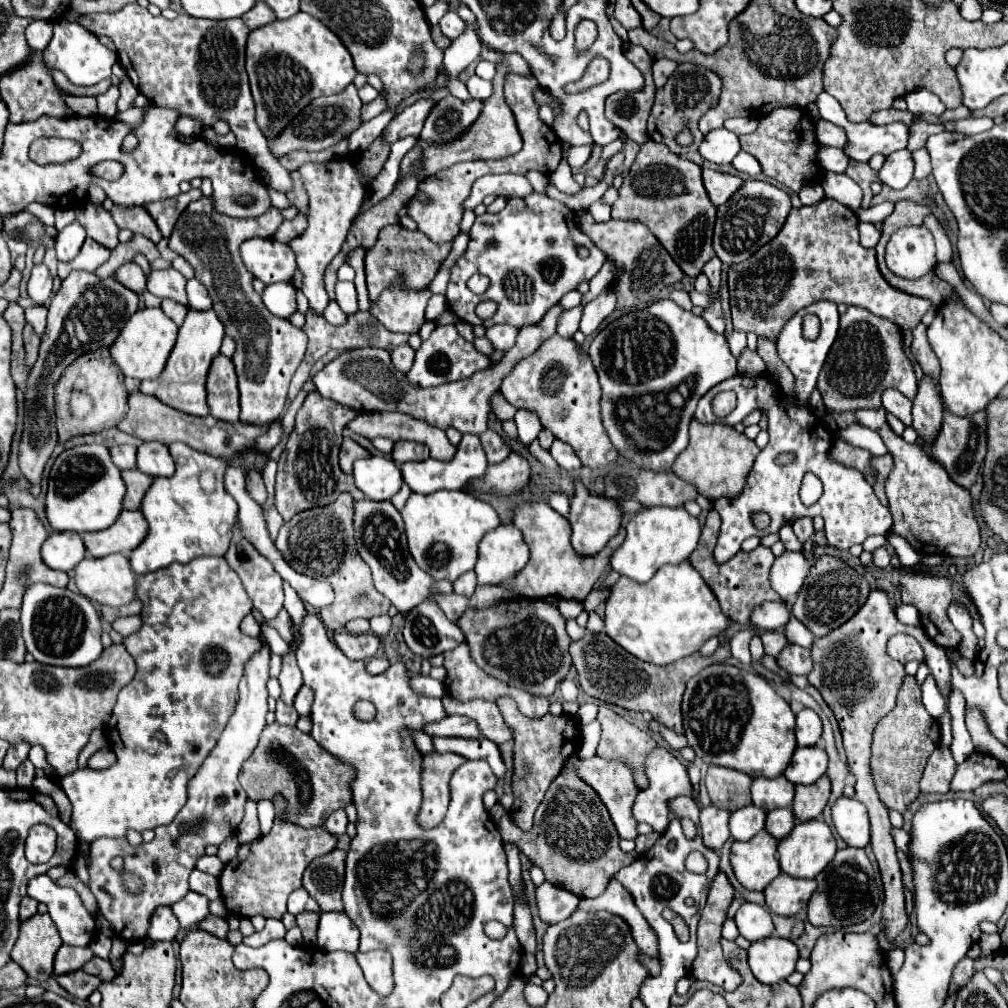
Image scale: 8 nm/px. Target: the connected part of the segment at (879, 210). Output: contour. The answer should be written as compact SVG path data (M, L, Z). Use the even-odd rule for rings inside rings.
M886 201L886 203L880 203L880 205L874 205L870 209L858 209L856 215L860 221L868 221L868 223L882 223L894 209L894 203Z

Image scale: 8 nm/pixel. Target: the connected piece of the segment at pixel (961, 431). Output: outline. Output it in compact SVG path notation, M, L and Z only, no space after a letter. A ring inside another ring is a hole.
M978 411L972 417L956 417L956 415L946 413L938 439L932 445L924 447L924 451L946 469L948 477L954 483L958 483L964 489L970 489L976 483L978 471L986 457L986 411ZM952 433L954 433L954 437L952 437ZM946 443L950 443L950 445L946 445Z

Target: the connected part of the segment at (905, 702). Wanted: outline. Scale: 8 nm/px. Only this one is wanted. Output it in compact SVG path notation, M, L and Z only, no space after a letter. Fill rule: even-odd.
M906 677L896 707L876 725L874 741L872 741L872 773L874 783L880 795L880 801L888 809L904 811L908 803L912 803L920 793L920 779L926 767L926 759L940 745L940 727L938 721L928 715L920 701L920 687L914 677Z

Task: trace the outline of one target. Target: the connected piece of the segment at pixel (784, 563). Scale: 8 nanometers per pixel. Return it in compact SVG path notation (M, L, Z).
M786 551L782 557L774 561L770 571L770 583L786 605L794 605L796 593L800 591L808 571L810 571L810 561L806 561L802 553Z

